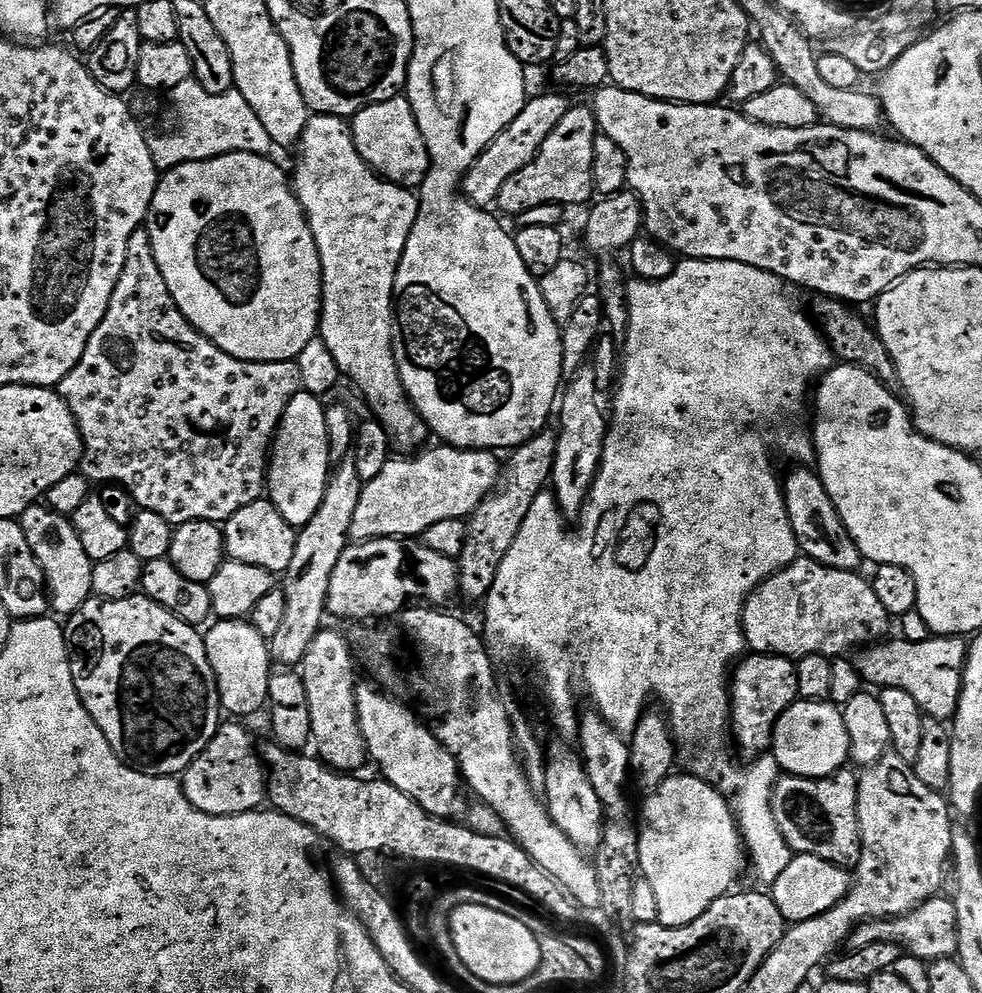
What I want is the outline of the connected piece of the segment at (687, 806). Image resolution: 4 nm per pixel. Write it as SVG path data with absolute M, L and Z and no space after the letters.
M669 778L663 780L656 789L654 794L648 800L648 828L640 828L638 835L640 837L640 871L641 877L647 878L650 887L658 894L658 914L663 923L669 926L679 926L681 924L689 924L694 922L697 916L704 913L704 909L712 905L713 900L717 900L722 894L728 894L737 887L736 884L736 868L745 867L746 849L742 843L741 837L738 835L738 825L729 801L720 795L720 791L711 788L706 781L697 780L695 778L684 778L684 781L676 780L677 778Z

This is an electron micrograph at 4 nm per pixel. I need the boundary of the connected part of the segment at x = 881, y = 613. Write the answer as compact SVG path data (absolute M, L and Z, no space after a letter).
M798 558L790 566L783 568L781 572L776 572L768 580L761 582L756 589L750 594L750 598L746 602L744 607L744 643L753 653L761 656L786 656L793 661L800 660L804 656L810 654L822 654L829 658L840 658L851 648L855 650L863 649L865 646L875 645L877 642L883 641L889 634L888 623L890 623L890 617L886 606L882 606L882 602L878 602L878 594L874 594L871 583L867 579L864 580L860 577L859 571L847 572L846 570L834 570L833 568L827 568L822 566L818 562L809 560L807 558Z

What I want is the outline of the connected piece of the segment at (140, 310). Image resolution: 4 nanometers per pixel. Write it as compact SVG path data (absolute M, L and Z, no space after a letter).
M141 226L137 232L130 234L130 242L126 246L126 262L122 266L122 274L118 278L118 284L114 286L114 294L110 298L110 306L102 322L98 322L94 334L90 334L90 342L78 366L74 366L74 370L70 370L66 378L62 378L58 391L76 419L76 428L80 431L81 442L84 443L84 457L80 460L79 471L87 476L89 481L121 484L122 487L128 488L137 509L162 514L162 518L166 518L169 524L175 526L191 520L229 520L235 512L242 510L242 506L250 506L250 502L265 495L272 438L276 435L276 427L280 425L280 419L290 398L294 398L294 394L301 391L301 386L295 360L246 362L226 354L217 344L204 337L178 310L162 278L162 270L158 270L147 227Z

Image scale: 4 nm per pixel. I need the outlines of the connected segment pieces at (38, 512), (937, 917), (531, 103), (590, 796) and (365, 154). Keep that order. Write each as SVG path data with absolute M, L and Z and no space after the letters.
M40 502L31 504L18 519L22 526L22 534L26 534L26 542L30 542L30 550L34 550L34 558L38 558L38 566L42 566L44 587L48 589L51 611L60 618L74 615L93 595L94 562L90 554L86 554L71 519Z
M937 894L922 906L905 916L894 916L890 920L869 920L858 924L846 941L849 949L865 948L871 944L895 944L897 949L919 960L931 962L955 957L960 951L958 946L958 910L955 899Z
M533 95L524 105L522 114L518 114L518 118L514 118L514 122L510 122L510 126L506 126L506 130L502 130L502 134L498 134L498 138L494 138L494 142L488 144L488 149L468 167L462 185L464 199L477 208L487 209L495 205L498 190L502 190L502 185L508 179L514 178L522 166L529 164L538 155L542 142L550 138L550 130L562 122L562 114L566 114L569 107L570 101L564 96Z
M556 744L552 749L547 749L542 796L546 801L548 817L566 834L566 838L570 838L570 842L574 842L574 846L579 848L581 853L592 854L602 842L606 809L602 806L598 794L594 794L594 786L590 786L583 759L573 749L572 752L564 744Z
M401 94L386 102L366 106L351 117L350 127L358 154L372 167L373 172L392 184L400 184L403 188L413 190L419 189L432 163L407 95Z

